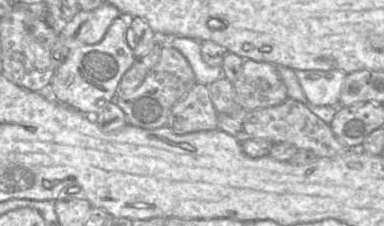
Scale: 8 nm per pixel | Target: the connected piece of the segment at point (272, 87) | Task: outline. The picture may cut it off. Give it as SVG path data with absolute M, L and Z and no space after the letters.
M244 60L239 77L232 83L236 103L249 111L274 107L288 98L276 65L268 62Z

